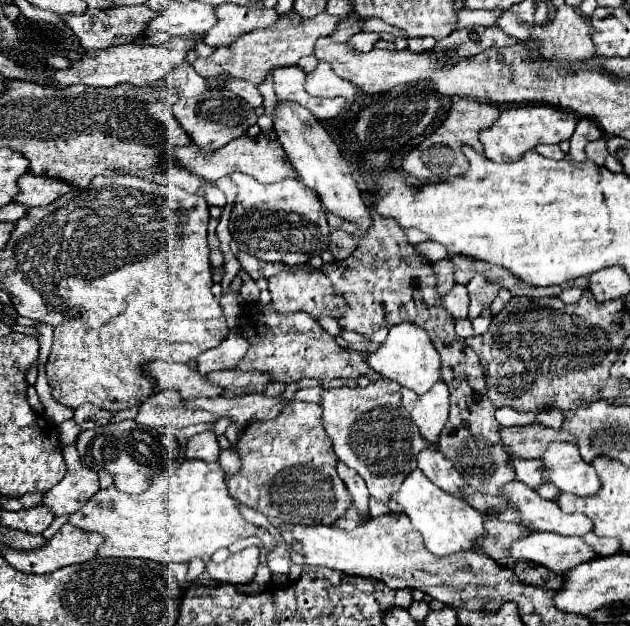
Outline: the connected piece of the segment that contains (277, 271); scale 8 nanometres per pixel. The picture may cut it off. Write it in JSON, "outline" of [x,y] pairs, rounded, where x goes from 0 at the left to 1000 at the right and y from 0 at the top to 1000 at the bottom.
{"outline":[[[379,403],[376,415],[383,419],[383,428],[395,435],[398,444],[405,444],[405,447],[424,444],[427,447],[427,466],[433,476],[430,482],[433,482],[437,495],[443,495],[449,502],[481,495],[481,498],[494,502],[497,508],[503,508],[503,505],[535,505],[535,492],[544,492],[544,482],[538,482],[538,476],[532,476],[532,470],[525,463],[522,444],[506,431],[494,431],[487,422],[471,422],[471,425],[456,425],[446,419],[421,422],[392,403]]]}

